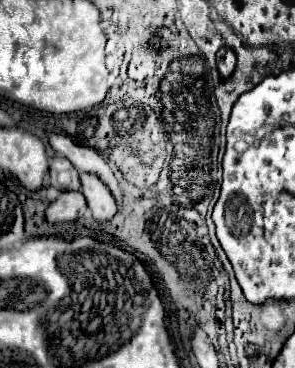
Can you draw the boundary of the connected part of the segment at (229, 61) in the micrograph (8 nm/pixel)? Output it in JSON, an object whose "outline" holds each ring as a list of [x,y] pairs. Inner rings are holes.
{"outline":[[[221,47],[217,51],[217,69],[221,73],[221,77],[229,77],[235,69],[235,51],[231,47]]]}

